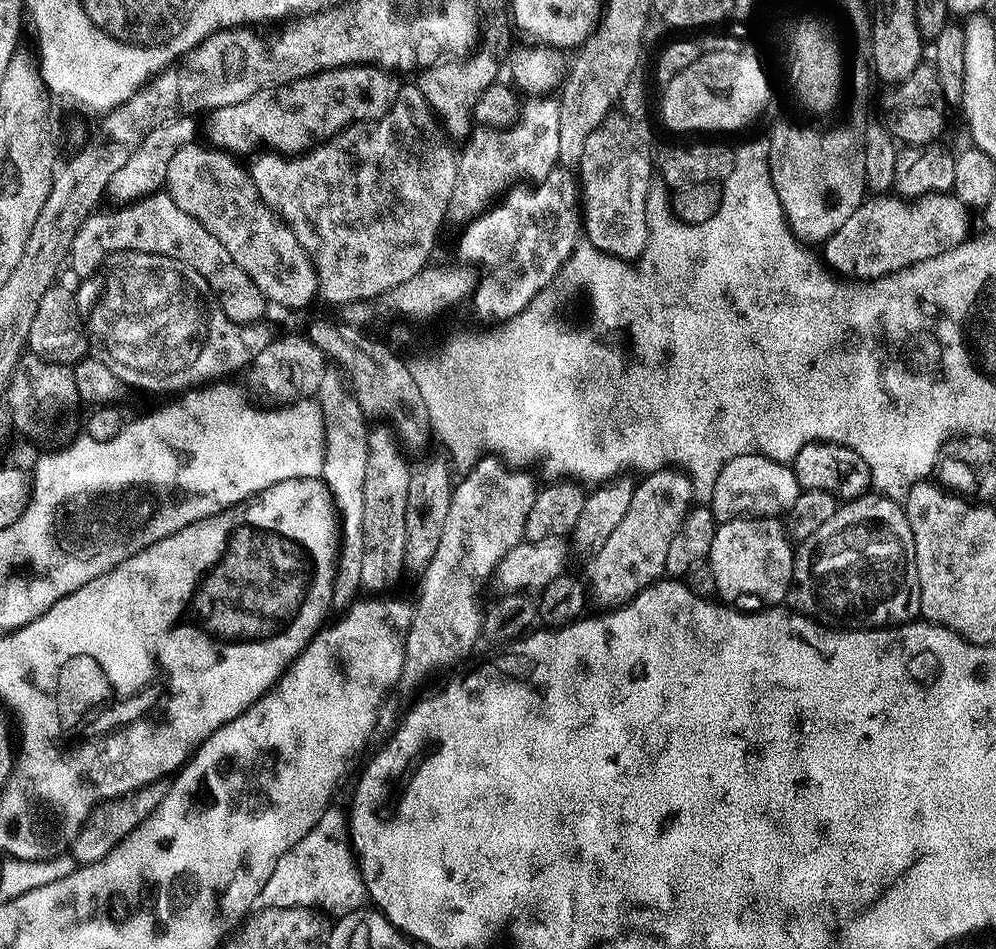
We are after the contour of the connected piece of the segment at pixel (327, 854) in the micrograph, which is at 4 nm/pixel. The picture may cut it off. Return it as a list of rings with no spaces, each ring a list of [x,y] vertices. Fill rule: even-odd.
[[[330,806],[315,824],[314,830],[310,830],[302,841],[296,842],[278,860],[266,886],[259,891],[255,902],[257,909],[322,908],[333,916],[341,916],[367,905],[368,889],[347,838],[350,822],[347,813],[336,807]]]

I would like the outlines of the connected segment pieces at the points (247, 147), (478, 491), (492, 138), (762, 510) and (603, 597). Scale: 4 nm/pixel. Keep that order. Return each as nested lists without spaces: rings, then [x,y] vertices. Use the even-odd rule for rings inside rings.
[[[353,66],[332,68],[328,72],[318,72],[315,76],[280,84],[277,88],[270,88],[267,92],[259,92],[246,98],[246,102],[241,104],[215,109],[209,115],[212,117],[208,120],[207,143],[240,158],[244,158],[247,152],[255,153],[261,146],[281,154],[303,154],[317,144],[331,140],[352,124],[363,124],[366,120],[377,120],[385,116],[390,106],[394,106],[394,98],[398,98],[402,87],[401,81],[396,81],[392,76],[395,75],[391,71],[375,66]]]
[[[486,454],[477,464],[459,477],[452,489],[450,498],[450,514],[446,514],[446,526],[442,526],[442,542],[438,542],[438,551],[430,558],[420,579],[420,597],[414,600],[412,622],[404,638],[404,669],[400,675],[399,687],[416,688],[439,664],[448,664],[455,656],[468,652],[482,636],[484,612],[480,608],[480,595],[484,587],[495,577],[496,567],[500,560],[510,554],[524,540],[526,518],[530,514],[530,506],[534,506],[534,498],[538,491],[527,471],[514,470],[499,456]]]
[[[554,98],[539,100],[542,101],[523,103],[518,121],[508,128],[481,125],[469,133],[469,144],[464,152],[462,150],[456,165],[456,185],[450,205],[453,217],[456,215],[461,222],[467,222],[479,216],[497,197],[507,193],[513,186],[521,182],[544,182],[553,175],[551,172],[554,166],[557,167],[560,156],[560,104]]]
[[[742,454],[722,466],[722,474],[714,482],[710,507],[720,524],[745,518],[780,518],[790,511],[801,493],[798,478],[788,464],[779,464],[759,454]]]
[[[660,468],[657,472],[647,473],[641,480],[644,481],[637,483],[633,489],[630,510],[626,510],[622,522],[618,522],[610,538],[606,538],[592,564],[590,596],[604,604],[600,606],[627,604],[665,575],[670,542],[674,534],[678,534],[678,526],[682,526],[694,504],[692,477],[683,470]]]

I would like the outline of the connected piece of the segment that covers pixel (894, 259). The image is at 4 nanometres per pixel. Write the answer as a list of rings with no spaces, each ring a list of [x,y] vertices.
[[[933,194],[931,196],[922,196],[918,200],[911,202],[895,195],[889,195],[887,198],[876,198],[872,205],[862,206],[846,226],[842,227],[823,243],[824,259],[823,263],[827,265],[833,273],[841,277],[859,278],[861,281],[878,280],[892,272],[901,272],[904,268],[914,266],[918,262],[926,262],[926,258],[941,256],[947,252],[957,251],[959,245],[968,236],[968,216],[970,210],[954,194]]]

